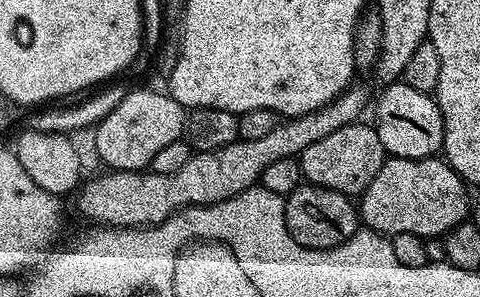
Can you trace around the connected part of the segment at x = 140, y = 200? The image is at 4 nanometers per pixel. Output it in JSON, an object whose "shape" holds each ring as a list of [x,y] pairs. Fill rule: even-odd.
{"shape":[[[355,83],[317,111],[280,120],[273,132],[262,139],[234,141],[229,143],[229,147],[221,147],[212,153],[192,152],[189,163],[185,163],[181,171],[173,171],[173,175],[157,175],[150,171],[103,171],[100,177],[93,178],[88,185],[86,182],[78,190],[79,213],[95,221],[91,223],[103,227],[129,229],[160,225],[180,209],[193,205],[212,205],[233,199],[233,195],[241,195],[241,191],[258,186],[261,171],[265,171],[269,163],[277,159],[298,158],[299,153],[317,143],[317,139],[325,139],[325,135],[338,131],[340,127],[356,124],[366,105],[367,93]]]}

